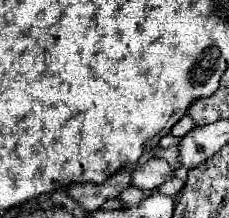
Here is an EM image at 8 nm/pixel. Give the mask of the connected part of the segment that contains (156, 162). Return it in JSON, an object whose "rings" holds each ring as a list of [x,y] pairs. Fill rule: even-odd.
{"rings":[[[152,157],[148,163],[144,163],[140,169],[132,171],[132,185],[142,189],[142,191],[152,191],[172,179],[172,167],[168,165],[166,159]]]}

